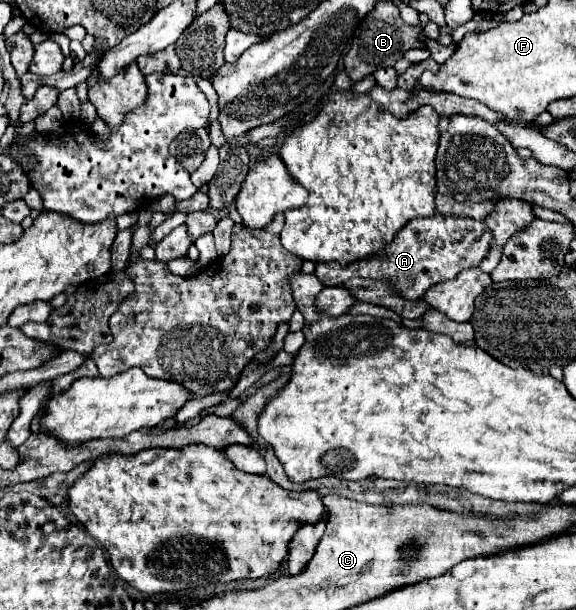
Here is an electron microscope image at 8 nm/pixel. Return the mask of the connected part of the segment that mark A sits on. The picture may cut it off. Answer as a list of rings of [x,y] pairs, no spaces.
[[[433,214],[429,218],[413,218],[407,222],[397,238],[385,246],[383,256],[375,254],[373,258],[353,262],[349,266],[339,266],[337,262],[319,262],[315,268],[315,276],[321,280],[323,286],[339,286],[347,278],[361,276],[371,280],[385,280],[389,282],[391,290],[399,292],[405,300],[419,300],[431,286],[439,284],[441,280],[455,278],[461,270],[479,266],[491,246],[491,232],[483,222],[473,218],[457,218],[457,216],[443,216]]]

